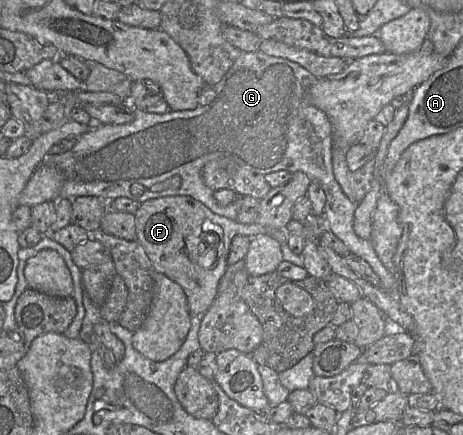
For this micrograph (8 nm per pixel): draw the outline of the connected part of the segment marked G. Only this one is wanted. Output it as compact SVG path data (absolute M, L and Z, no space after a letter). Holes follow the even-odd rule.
M260 50L254 52L242 51L241 55L234 61L228 72L222 77L222 79L218 83L212 86L212 88L216 92L216 98L210 104L205 106L199 105L197 108L193 110L183 110L183 111L171 110L164 114L157 114L145 110L135 109L133 121L121 125L109 125L109 124L90 122L88 130L82 136L80 136L79 141L75 144L75 146L73 146L73 148L71 148L70 150L68 150L63 154L50 155L50 156L48 155L45 158L45 162L50 163L54 167L56 167L64 176L64 182L59 194L60 198L73 200L77 197L82 197L82 196L95 196L101 198L102 200L108 203L119 197L127 197L129 199L136 200L139 203L143 203L147 200L161 198L161 197L179 196L179 195L191 196L194 199L202 202L214 213L233 220L236 220L237 218L237 215L242 205L242 199L241 197L239 197L236 199L236 201L226 206L222 206L216 201L216 199L214 198L214 190L212 190L205 184L202 176L203 168L209 161L218 158L225 158L225 157L232 158L240 166L244 166L247 169L251 170L252 172L263 175L276 172L279 170L286 170L292 174L298 171L304 172L311 181L318 181L325 192L326 202L323 213L325 228L331 230L340 240L342 240L348 247L349 252L352 252L358 255L359 257L361 257L362 259L364 259L365 261L367 261L374 270L374 272L380 278L382 288L386 292L390 292L393 296L397 297L397 281L394 274L392 274L383 265L377 253L375 252L375 249L371 244L371 241L360 238L359 236L356 235L356 233L353 230L354 214L356 211L357 203L349 199L344 194L339 183L336 181L333 173L333 166L332 166L333 142L332 142L331 124L325 112L312 105L309 101L309 89L311 88L312 85L314 85L317 82L317 80L318 78L316 76L314 76L312 73L310 73L300 64L290 61L286 58L270 56L261 52ZM175 175L178 175L181 178L181 184L178 188L167 188L165 190L158 192L152 191L151 187L153 185L157 183L164 183ZM135 183L139 183L144 186L144 192L141 195L132 194L131 186Z

